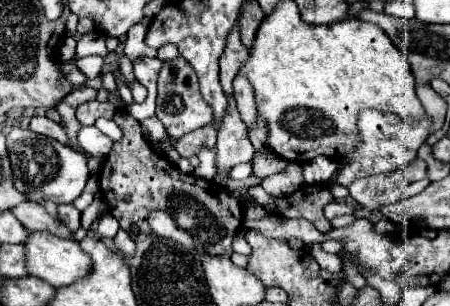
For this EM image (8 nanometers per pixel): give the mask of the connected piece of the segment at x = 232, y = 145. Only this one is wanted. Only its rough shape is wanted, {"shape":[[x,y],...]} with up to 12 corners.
{"shape":[[235,100],[217,136],[219,172],[251,162],[255,150],[245,136]]}

